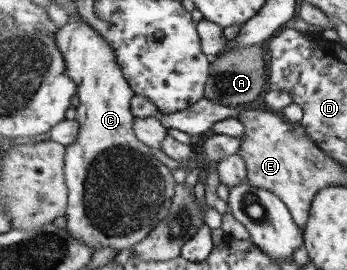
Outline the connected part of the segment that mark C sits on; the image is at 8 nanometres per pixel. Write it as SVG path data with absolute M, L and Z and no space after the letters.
M81 16L71 17L54 37L65 55L67 75L79 83L80 98L75 119L80 122L81 133L76 142L67 146L65 155L65 180L69 187L66 230L78 240L86 242L92 248L92 253L106 246L118 251L133 248L168 215L176 194L174 175L156 159L156 155L152 155L150 146L137 138L134 131L136 117L131 110L134 91L126 80L125 69L118 63L117 49L111 45L111 41Z

